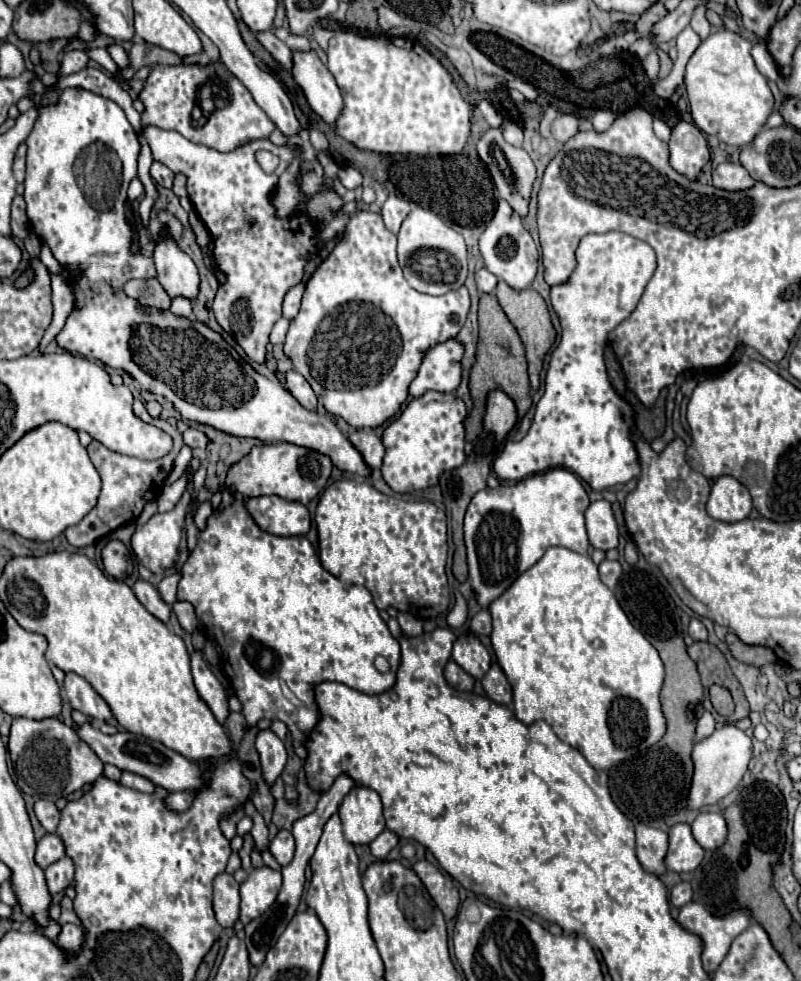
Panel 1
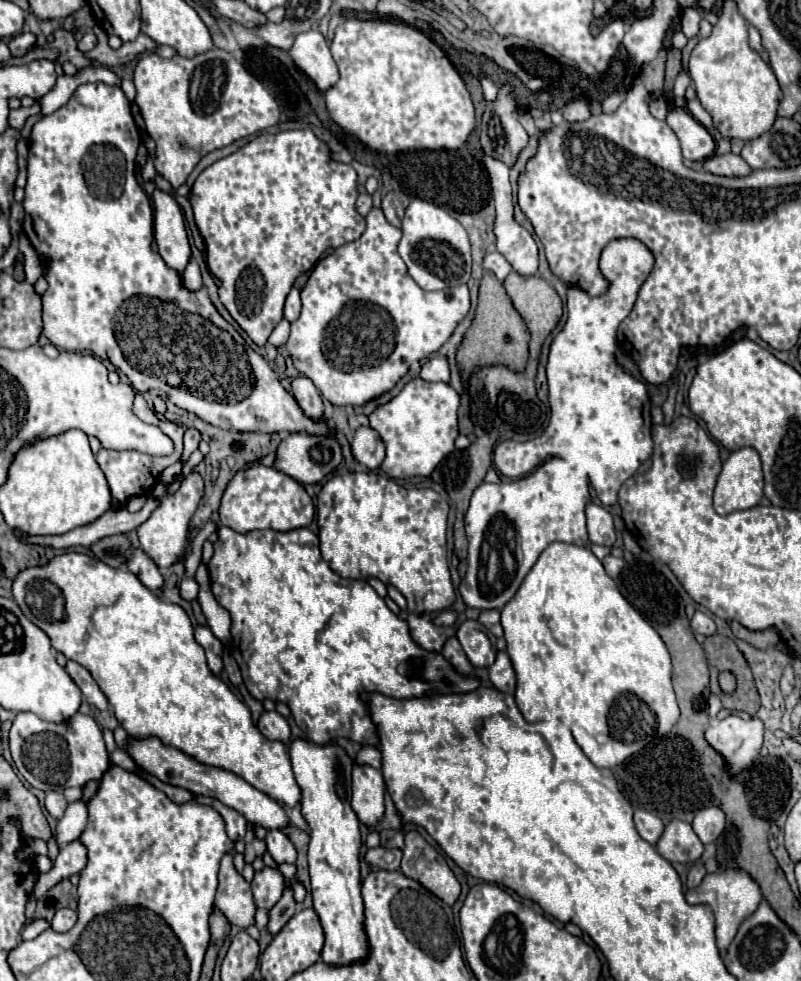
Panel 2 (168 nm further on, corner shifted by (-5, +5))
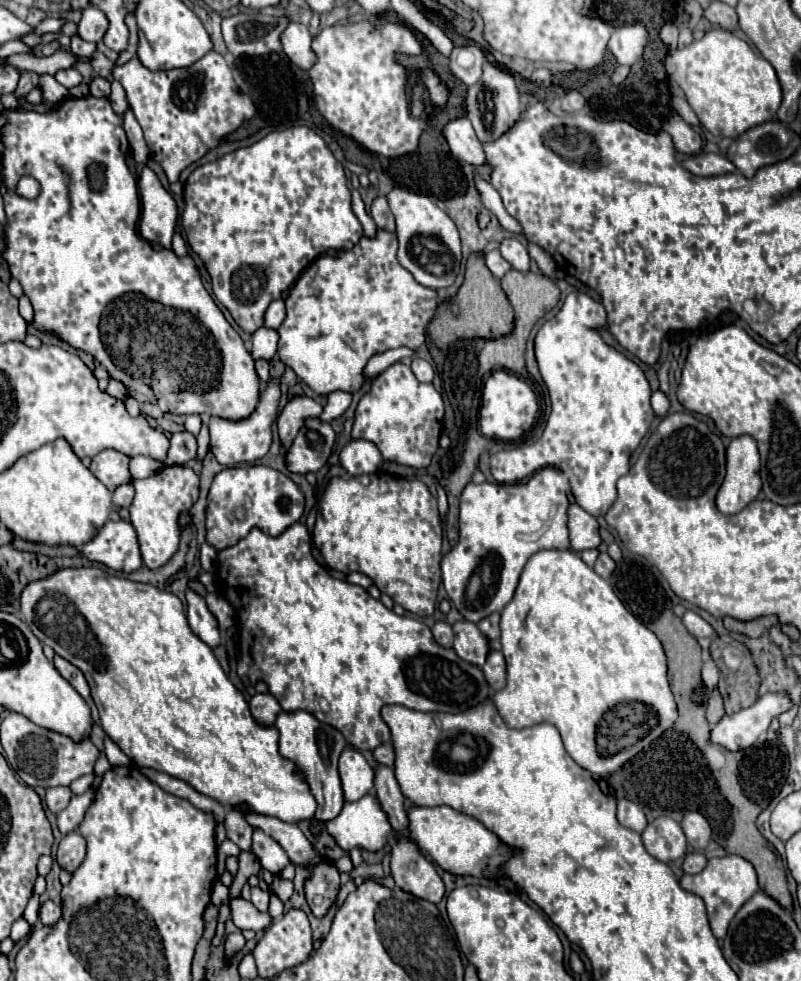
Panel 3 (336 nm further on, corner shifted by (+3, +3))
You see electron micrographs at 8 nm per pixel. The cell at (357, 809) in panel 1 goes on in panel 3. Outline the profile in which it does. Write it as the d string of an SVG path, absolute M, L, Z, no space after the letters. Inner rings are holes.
M346 748L340 756L338 768L346 802L356 802L374 788L374 770L358 750Z

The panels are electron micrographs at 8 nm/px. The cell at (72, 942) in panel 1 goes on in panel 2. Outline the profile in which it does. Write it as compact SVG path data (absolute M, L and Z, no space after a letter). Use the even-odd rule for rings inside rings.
M60 908L60 910L54 914L50 926L52 926L52 930L56 930L56 932L68 932L68 930L76 924L76 920L78 920L78 916L76 916L74 910L70 910L70 908Z

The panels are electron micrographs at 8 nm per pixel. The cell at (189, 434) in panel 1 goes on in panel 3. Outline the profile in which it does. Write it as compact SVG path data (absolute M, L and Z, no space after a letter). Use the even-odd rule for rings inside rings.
M178 432L172 434L170 438L170 450L168 450L168 458L166 458L166 466L174 466L174 464L184 464L188 460L192 460L196 456L196 438L190 432Z

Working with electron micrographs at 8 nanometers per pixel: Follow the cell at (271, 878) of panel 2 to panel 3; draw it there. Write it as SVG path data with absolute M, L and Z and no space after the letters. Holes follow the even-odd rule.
M260 886L252 888L252 904L260 910L260 912L268 912L268 904L270 904L270 892L262 890Z

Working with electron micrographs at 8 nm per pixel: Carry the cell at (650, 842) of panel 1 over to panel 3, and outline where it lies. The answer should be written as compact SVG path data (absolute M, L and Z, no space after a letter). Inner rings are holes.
M620 798L618 800L618 822L638 834L644 832L644 828L648 826L648 820L644 816L644 812L630 800L626 798Z

